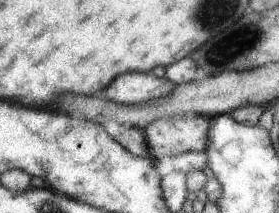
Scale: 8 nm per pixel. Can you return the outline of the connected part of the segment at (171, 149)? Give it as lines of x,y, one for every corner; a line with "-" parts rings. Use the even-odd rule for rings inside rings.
198,114
153,121
146,129
146,147
153,161
184,151
204,151
209,143
209,118

